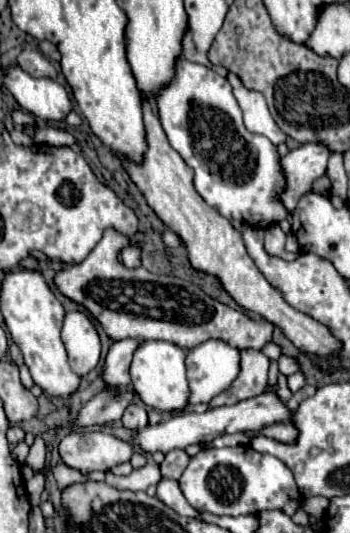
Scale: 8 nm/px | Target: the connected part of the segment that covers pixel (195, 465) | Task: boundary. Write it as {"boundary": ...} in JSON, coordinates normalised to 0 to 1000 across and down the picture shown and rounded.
{"boundary":[[[674,835],[674,839],[634,839],[634,842],[577,842],[554,854],[514,895],[514,917],[531,940],[566,959],[600,959],[611,966],[697,966],[697,962],[737,962],[754,955],[806,955],[829,970],[863,947],[863,932],[846,917],[834,884],[789,857],[766,850],[737,850],[714,835]]]}

